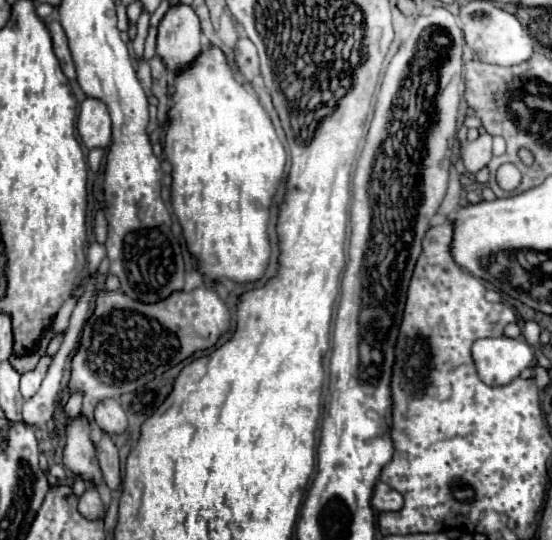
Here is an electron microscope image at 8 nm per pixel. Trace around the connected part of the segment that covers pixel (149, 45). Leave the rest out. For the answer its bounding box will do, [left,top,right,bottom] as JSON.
[144,29,156,59]

